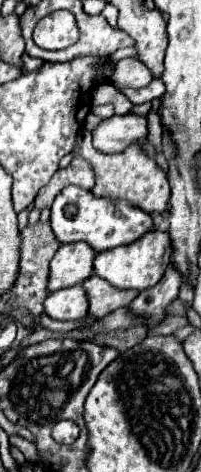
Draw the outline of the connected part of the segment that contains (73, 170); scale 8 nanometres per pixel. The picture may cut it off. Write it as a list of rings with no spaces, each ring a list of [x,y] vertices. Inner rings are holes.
[[[74,157],[72,163],[64,169],[58,169],[52,177],[52,181],[40,189],[34,207],[42,211],[44,207],[50,207],[54,203],[54,197],[68,185],[78,185],[82,189],[92,189],[94,187],[94,171],[88,161],[82,157]]]

